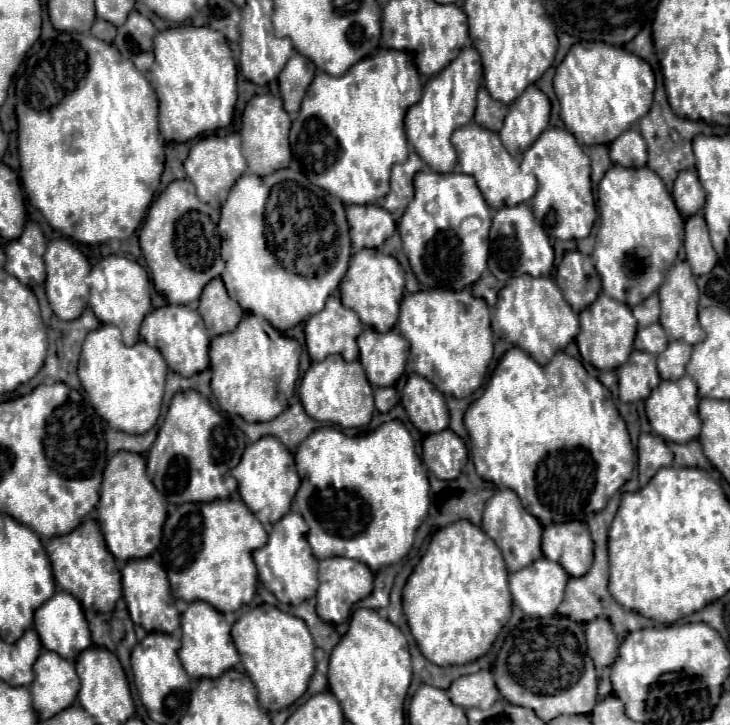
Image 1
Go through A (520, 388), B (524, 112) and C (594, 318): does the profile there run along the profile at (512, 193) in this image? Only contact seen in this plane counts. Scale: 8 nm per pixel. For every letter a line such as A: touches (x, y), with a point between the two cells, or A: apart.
A: apart
B: touches (505, 148)
C: apart

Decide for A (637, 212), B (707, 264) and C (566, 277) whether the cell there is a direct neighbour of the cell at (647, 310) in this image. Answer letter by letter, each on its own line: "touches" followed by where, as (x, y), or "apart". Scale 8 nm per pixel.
A: touches (645, 299)
B: apart
C: apart

